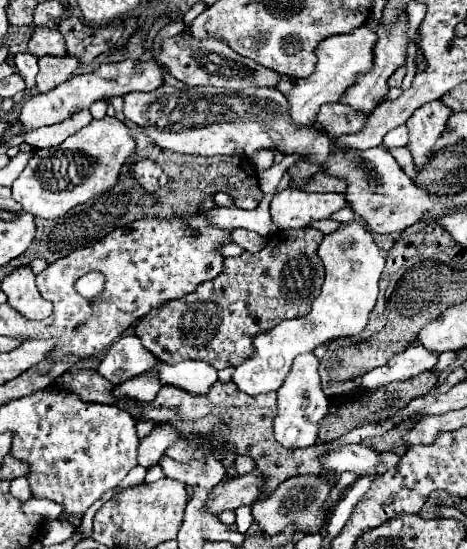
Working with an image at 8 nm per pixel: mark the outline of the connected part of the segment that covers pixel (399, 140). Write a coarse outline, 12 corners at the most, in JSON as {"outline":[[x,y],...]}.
{"outline":[[399,126],[383,138],[385,148],[405,146],[407,128]]}

